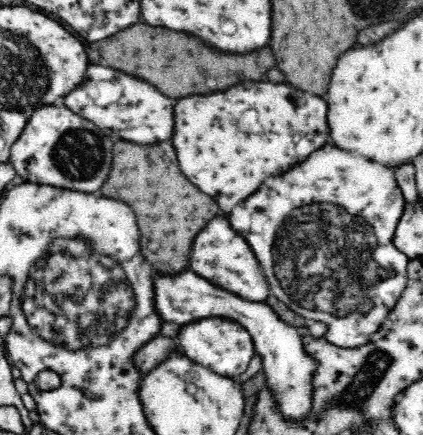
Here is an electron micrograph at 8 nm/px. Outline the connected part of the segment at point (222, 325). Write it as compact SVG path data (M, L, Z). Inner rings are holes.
M206 318L206 320L198 320L196 324L184 326L180 330L178 342L190 360L194 360L202 366L208 366L214 372L220 372L221 376L228 378L237 379L244 373L252 356L256 354L250 332L246 328L242 328L238 322L222 320L222 318Z

